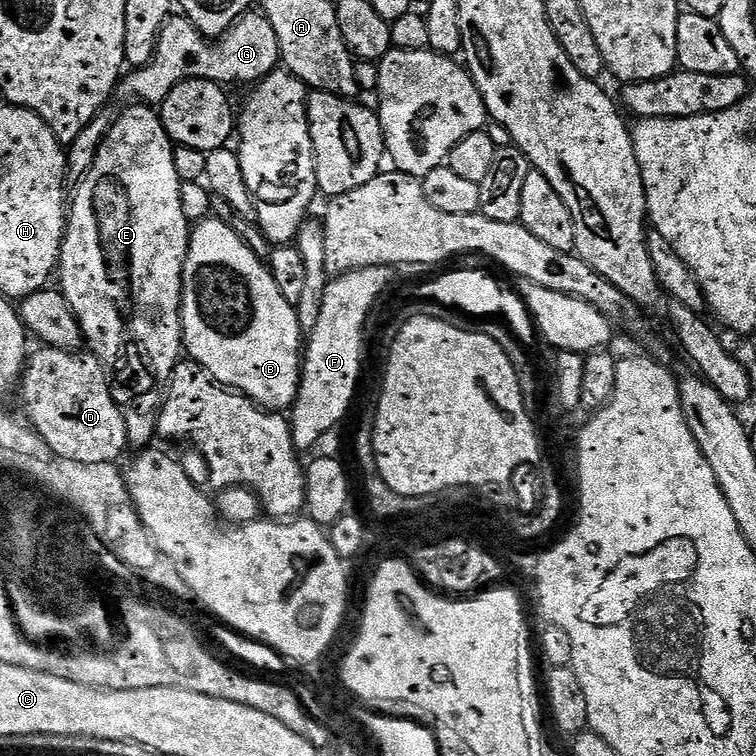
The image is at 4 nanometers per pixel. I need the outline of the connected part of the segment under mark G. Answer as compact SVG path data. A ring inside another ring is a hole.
M249 10L239 16L235 24L219 37L218 42L202 35L187 16L176 14L164 25L158 38L155 58L145 68L129 71L119 81L118 96L128 100L124 102L159 106L164 103L170 90L184 80L213 80L221 86L229 86L237 80L240 84L252 86L277 71L280 63L278 34L274 34L274 26L270 26L259 10Z

